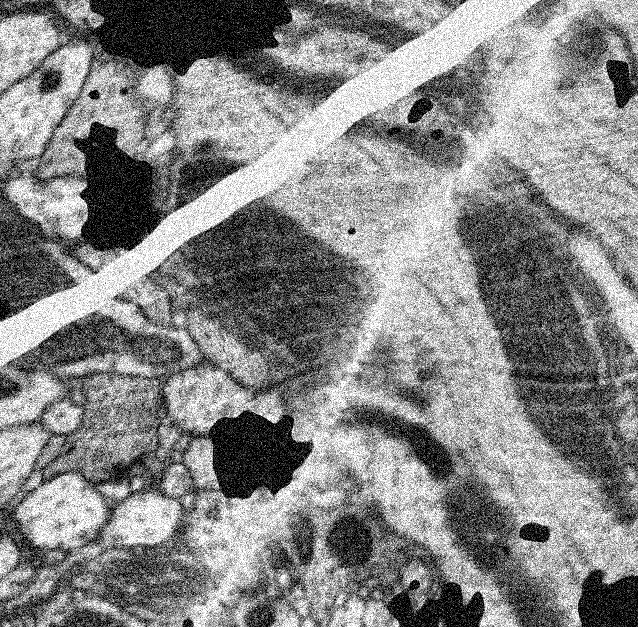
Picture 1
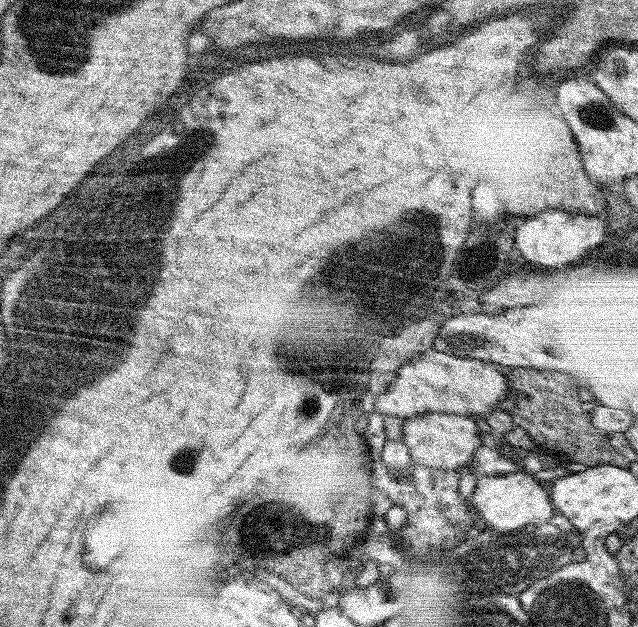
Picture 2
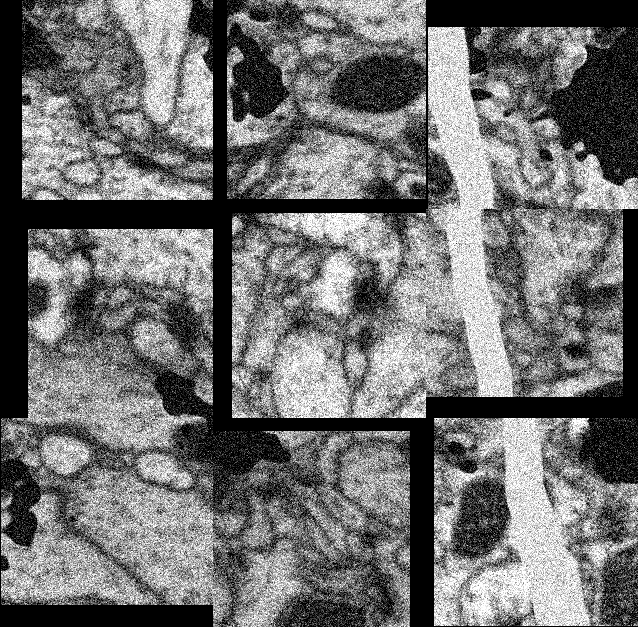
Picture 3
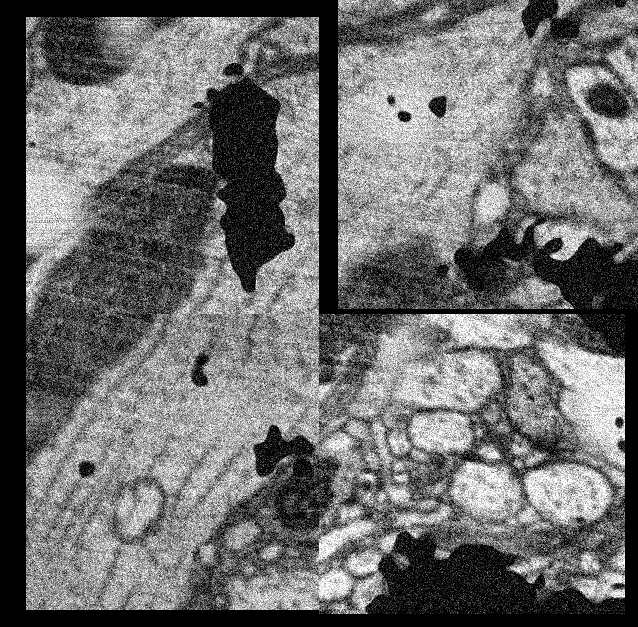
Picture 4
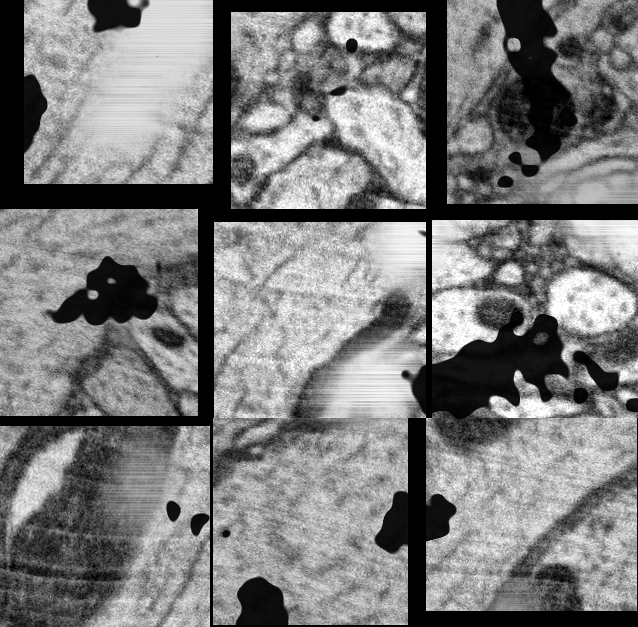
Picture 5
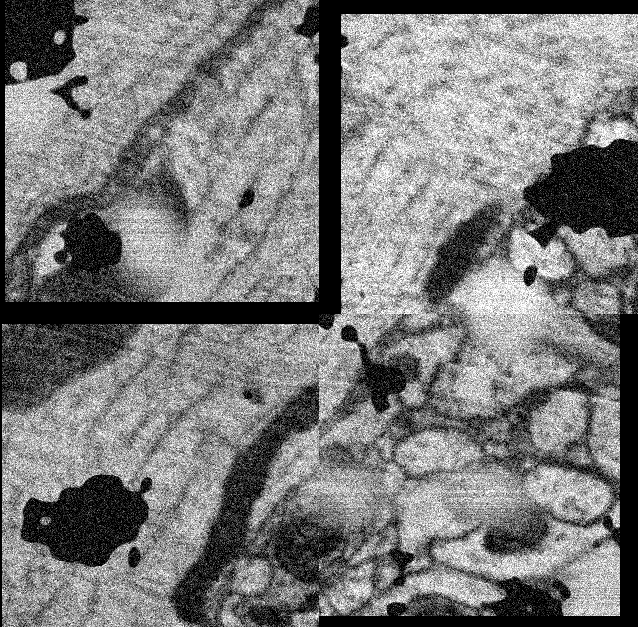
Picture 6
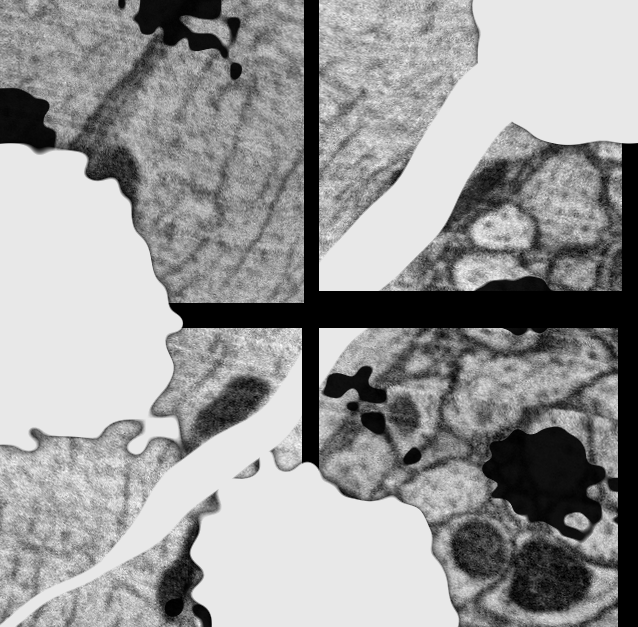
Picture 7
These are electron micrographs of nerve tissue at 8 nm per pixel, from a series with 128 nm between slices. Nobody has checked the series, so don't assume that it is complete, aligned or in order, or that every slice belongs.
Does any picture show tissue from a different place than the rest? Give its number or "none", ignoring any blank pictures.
3

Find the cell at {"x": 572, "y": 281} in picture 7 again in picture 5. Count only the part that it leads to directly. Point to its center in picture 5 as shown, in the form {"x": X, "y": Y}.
{"x": 397, "y": 73}

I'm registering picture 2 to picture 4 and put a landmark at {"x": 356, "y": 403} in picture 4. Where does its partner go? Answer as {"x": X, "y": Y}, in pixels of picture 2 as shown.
{"x": 357, "y": 415}

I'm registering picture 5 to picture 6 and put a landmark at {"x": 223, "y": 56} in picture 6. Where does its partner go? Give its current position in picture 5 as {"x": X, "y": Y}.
{"x": 621, "y": 483}

